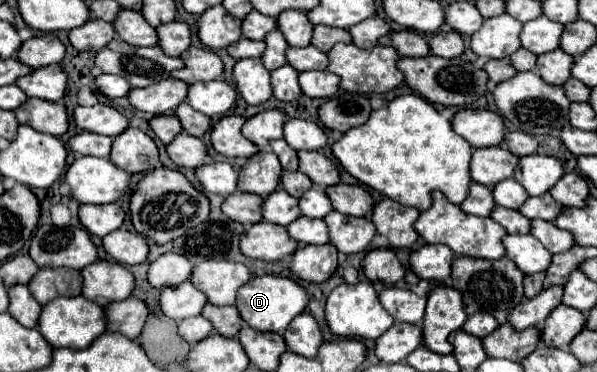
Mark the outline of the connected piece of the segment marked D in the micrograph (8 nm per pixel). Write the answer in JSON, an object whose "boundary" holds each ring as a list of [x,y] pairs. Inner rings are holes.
{"boundary":[[[253,276],[237,294],[237,310],[241,318],[255,330],[269,330],[285,334],[285,328],[309,304],[309,294],[303,286],[287,276]]]}

